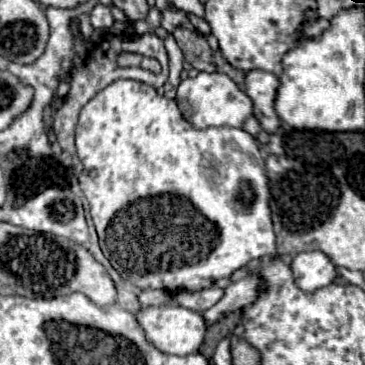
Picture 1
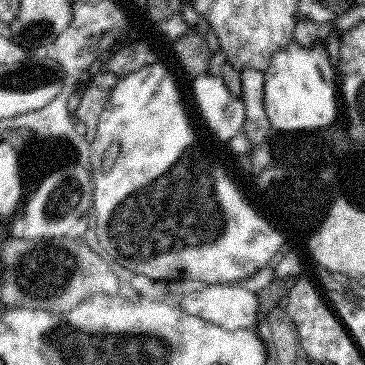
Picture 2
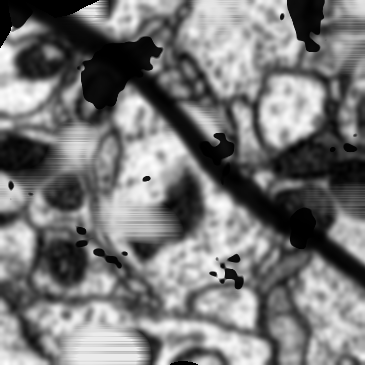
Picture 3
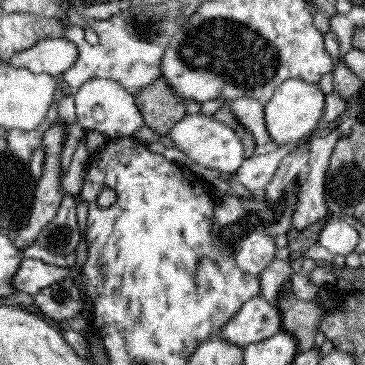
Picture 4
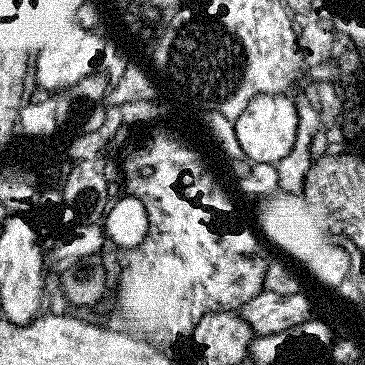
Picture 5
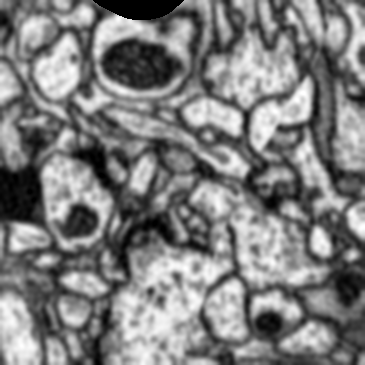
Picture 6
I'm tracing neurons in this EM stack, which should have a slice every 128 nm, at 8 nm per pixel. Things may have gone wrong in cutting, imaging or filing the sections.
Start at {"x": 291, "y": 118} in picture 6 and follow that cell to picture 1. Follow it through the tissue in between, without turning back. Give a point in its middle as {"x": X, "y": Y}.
{"x": 326, "y": 86}

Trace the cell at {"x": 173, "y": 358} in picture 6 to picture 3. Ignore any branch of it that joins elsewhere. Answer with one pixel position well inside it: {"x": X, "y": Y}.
{"x": 187, "y": 219}

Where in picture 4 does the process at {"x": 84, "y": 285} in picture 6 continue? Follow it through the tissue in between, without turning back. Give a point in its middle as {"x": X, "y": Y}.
{"x": 35, "y": 275}

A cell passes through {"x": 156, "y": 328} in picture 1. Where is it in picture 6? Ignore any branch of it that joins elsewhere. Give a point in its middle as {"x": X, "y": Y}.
{"x": 273, "y": 312}

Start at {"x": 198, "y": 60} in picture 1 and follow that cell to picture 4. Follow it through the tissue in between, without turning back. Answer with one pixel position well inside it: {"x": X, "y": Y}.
{"x": 161, "y": 111}

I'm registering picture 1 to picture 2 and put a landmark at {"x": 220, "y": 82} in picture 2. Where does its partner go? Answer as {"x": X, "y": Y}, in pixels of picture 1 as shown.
{"x": 223, "y": 85}

